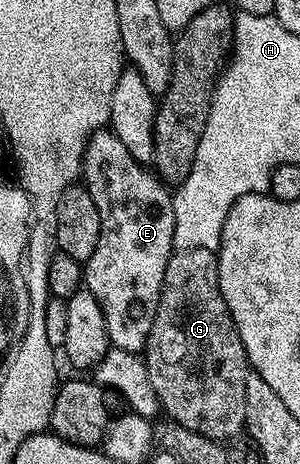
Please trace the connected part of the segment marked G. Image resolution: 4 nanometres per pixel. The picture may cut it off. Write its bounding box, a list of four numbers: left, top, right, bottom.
[143,250,251,441]

